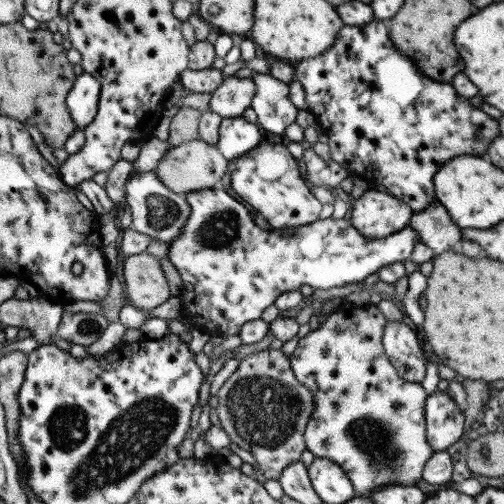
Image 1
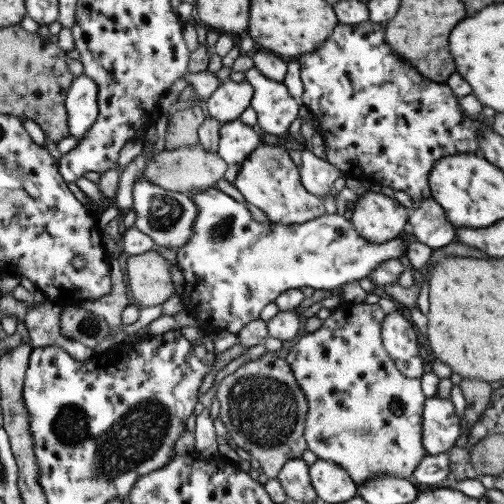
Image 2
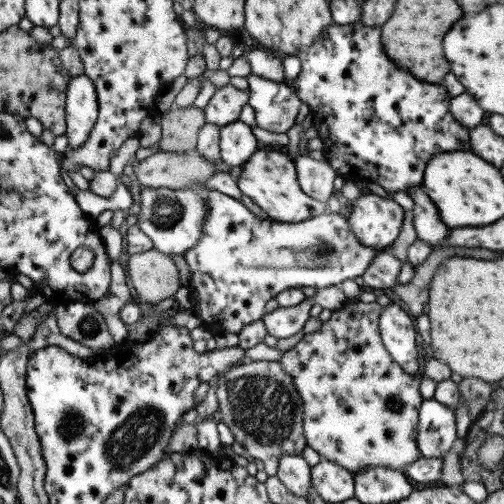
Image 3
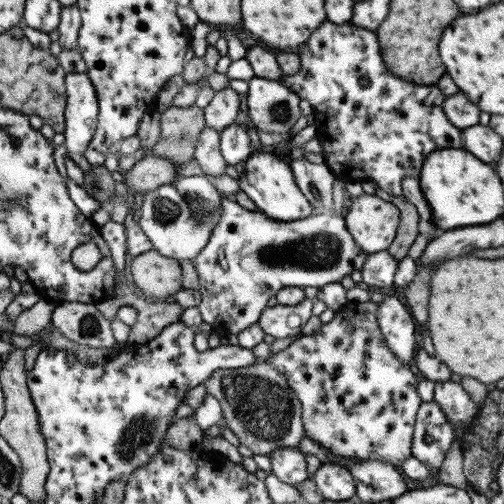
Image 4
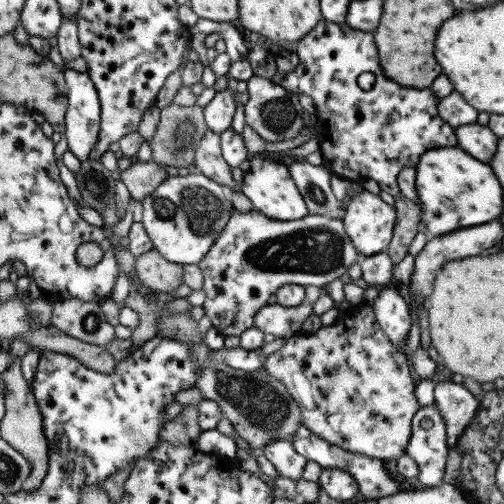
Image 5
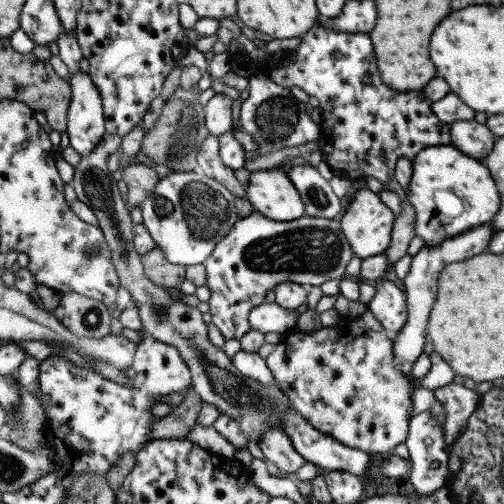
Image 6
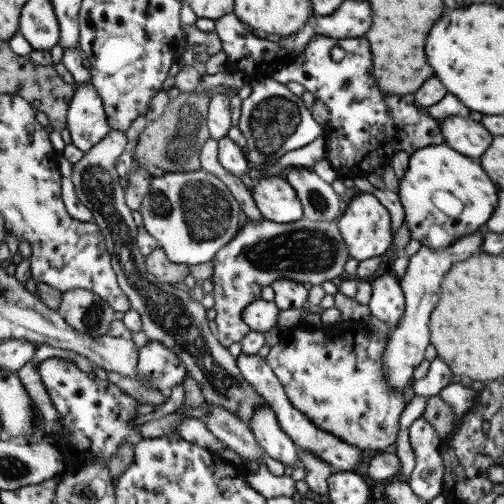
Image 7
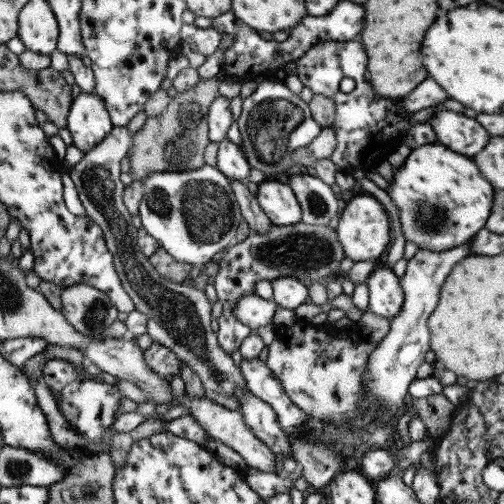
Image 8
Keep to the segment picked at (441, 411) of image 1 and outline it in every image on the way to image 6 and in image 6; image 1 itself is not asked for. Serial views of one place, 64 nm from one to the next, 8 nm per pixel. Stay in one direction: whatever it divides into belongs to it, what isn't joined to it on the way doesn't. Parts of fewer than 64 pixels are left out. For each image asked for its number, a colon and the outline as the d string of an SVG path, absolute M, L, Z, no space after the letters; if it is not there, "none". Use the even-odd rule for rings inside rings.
2: M427 398L423 406L423 446L429 456L447 454L461 436L461 416L447 398Z
3: M433 398L421 402L417 428L417 450L421 454L419 458L445 458L457 440L455 412Z
4: M423 402L415 416L413 430L413 458L429 464L433 468L433 476L437 478L437 470L449 452L455 440L453 426L449 424L445 412L441 412L437 402Z
5: M423 406L415 412L405 454L419 466L419 476L415 480L423 484L423 490L441 486L449 444L443 416L435 406Z
6: M425 410L425 412L409 418L409 434L405 438L405 446L407 446L407 452L409 452L411 464L413 464L411 474L409 474L409 482L413 486L415 496L435 494L435 490L439 490L447 482L449 454L447 454L447 444L445 444L443 436L445 436L445 432L443 432L441 424L437 424L437 420L433 418L431 410Z

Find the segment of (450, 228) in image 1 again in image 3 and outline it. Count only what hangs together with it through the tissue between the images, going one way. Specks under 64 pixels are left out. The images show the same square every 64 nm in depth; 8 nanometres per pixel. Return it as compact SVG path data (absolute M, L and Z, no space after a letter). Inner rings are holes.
M411 186L409 190L405 190L411 200L413 200L413 228L415 228L415 234L419 240L427 242L429 246L439 246L447 240L449 236L449 226L445 226L441 222L441 216L439 216L439 210L437 206L433 204L433 200L425 194L423 188L419 186Z

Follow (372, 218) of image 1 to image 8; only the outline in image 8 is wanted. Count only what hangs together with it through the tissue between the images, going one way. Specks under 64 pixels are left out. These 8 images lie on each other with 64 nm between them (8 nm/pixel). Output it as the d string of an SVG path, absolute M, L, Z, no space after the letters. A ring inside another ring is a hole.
M365 194L365 196L355 196L347 202L345 210L341 212L341 216L337 216L339 224L337 224L337 236L343 244L345 256L353 262L367 262L367 260L377 260L387 246L391 244L389 240L389 224L387 224L387 210L379 204L379 200L375 200L373 196Z

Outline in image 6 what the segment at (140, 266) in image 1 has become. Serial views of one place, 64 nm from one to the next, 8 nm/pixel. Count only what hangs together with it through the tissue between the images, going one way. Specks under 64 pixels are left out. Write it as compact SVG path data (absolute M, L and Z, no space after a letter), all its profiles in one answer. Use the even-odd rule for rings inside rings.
M155 248L153 252L143 256L145 274L151 278L157 286L167 290L177 290L185 280L185 266L173 264L167 260L167 254L161 248Z

